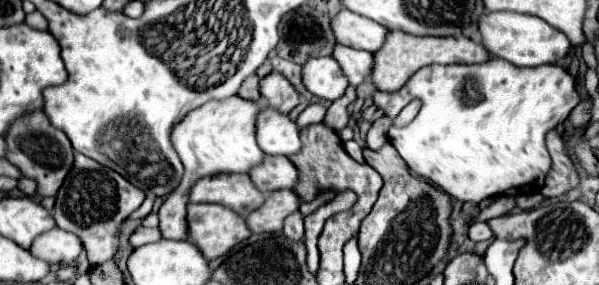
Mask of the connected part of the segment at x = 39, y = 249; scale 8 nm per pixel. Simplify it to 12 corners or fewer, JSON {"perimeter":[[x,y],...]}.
{"perimeter":[[56,227],[30,251],[52,265],[72,265],[84,245]]}

